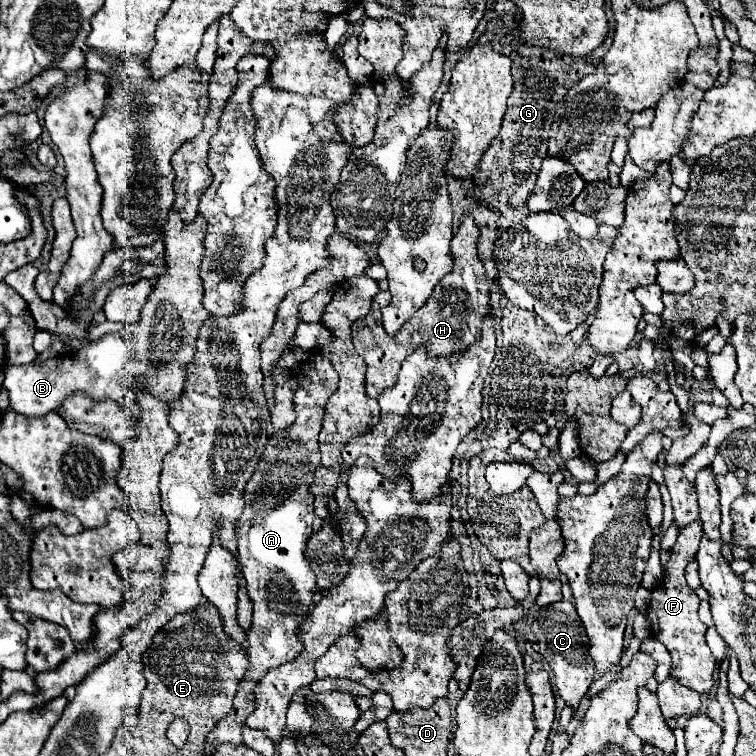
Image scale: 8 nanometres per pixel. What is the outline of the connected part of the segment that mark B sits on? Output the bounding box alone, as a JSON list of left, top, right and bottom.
[4,212,212,418]

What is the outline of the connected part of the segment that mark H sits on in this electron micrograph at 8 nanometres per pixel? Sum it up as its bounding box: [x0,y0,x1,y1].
[352,216,490,398]

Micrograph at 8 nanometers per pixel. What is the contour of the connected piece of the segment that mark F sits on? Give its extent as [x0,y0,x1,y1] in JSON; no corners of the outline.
[648,526,716,694]

